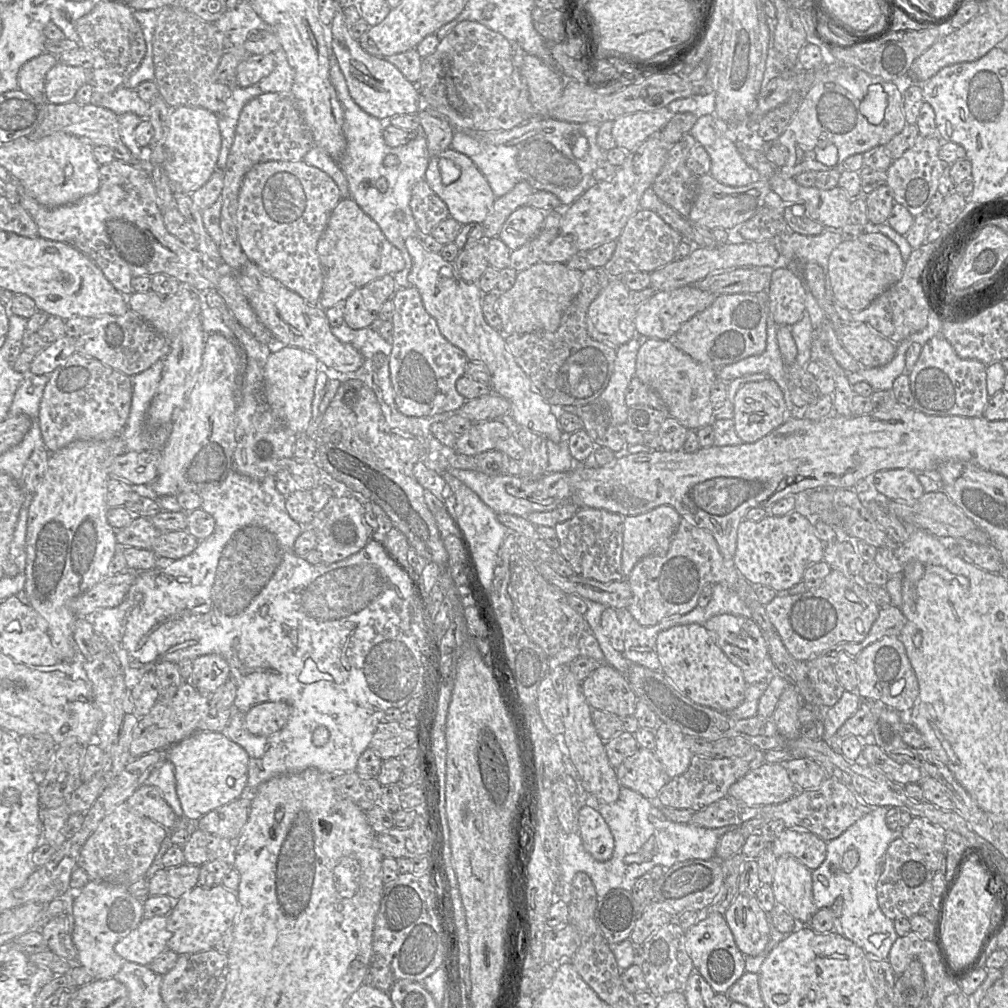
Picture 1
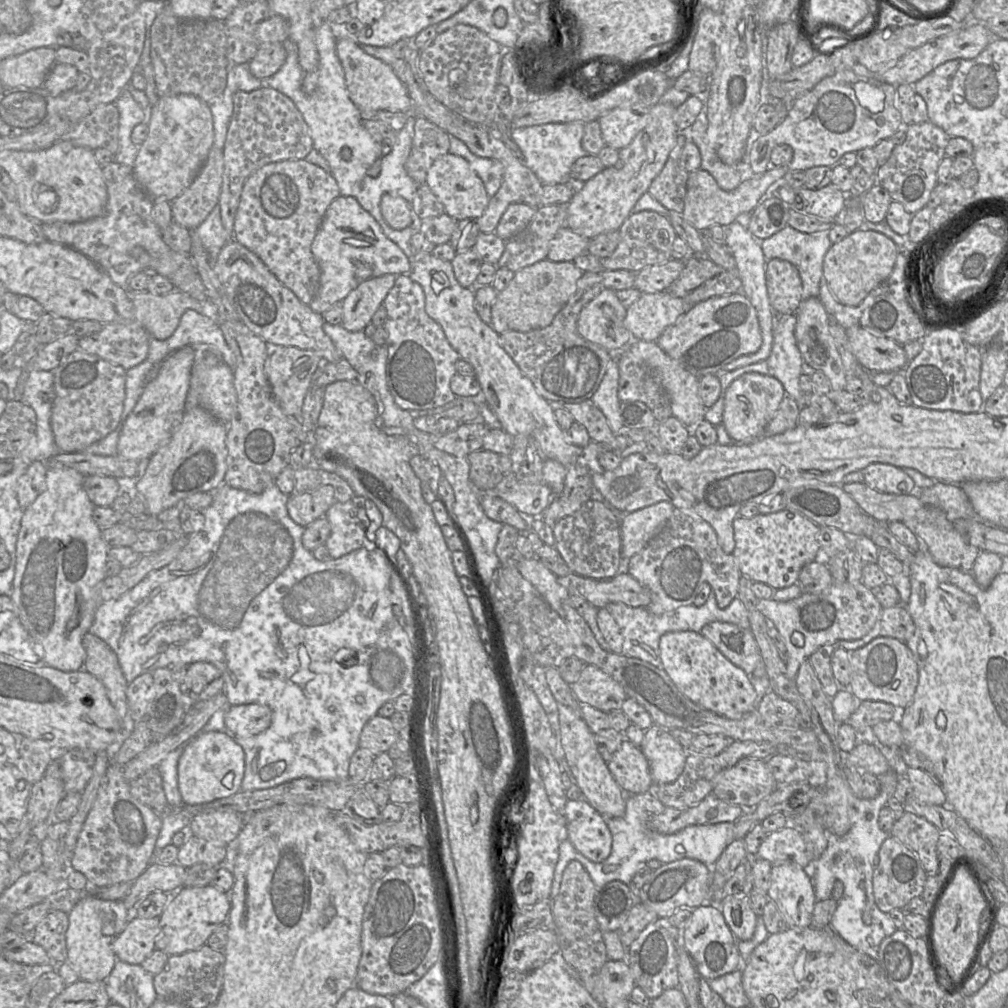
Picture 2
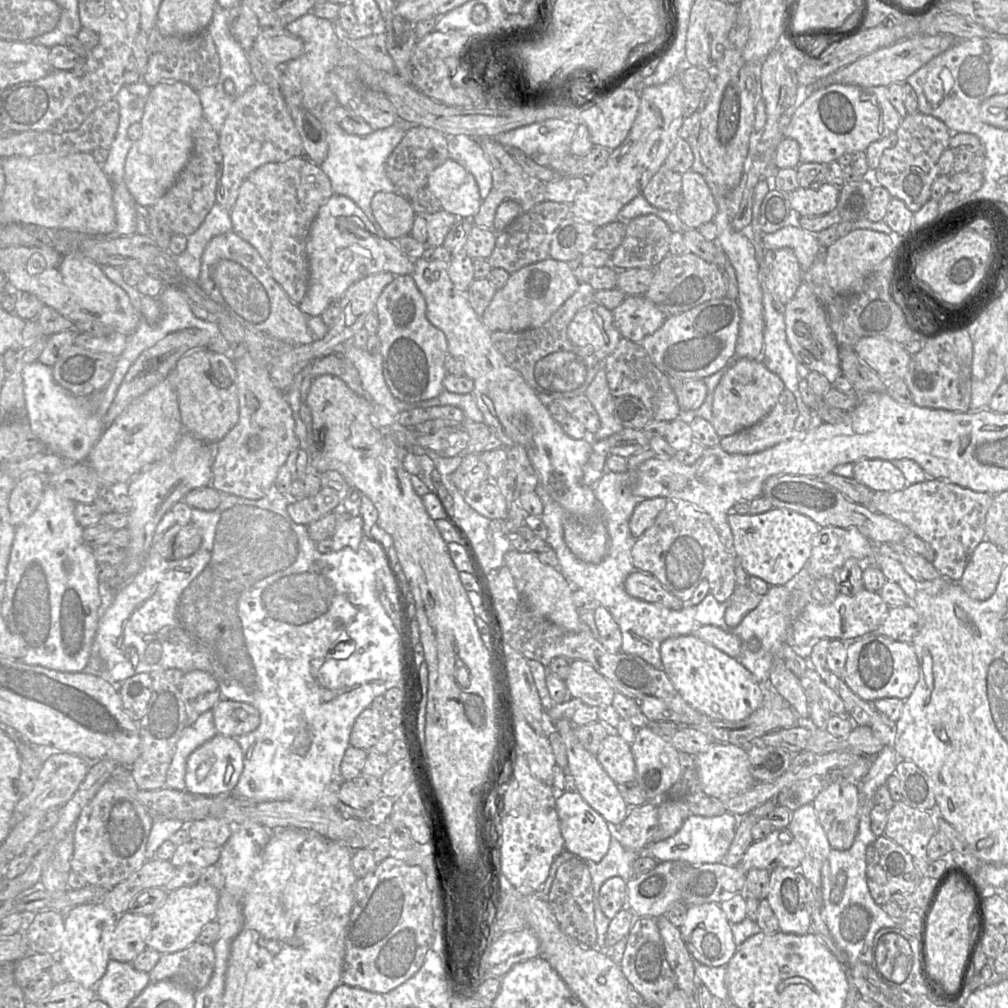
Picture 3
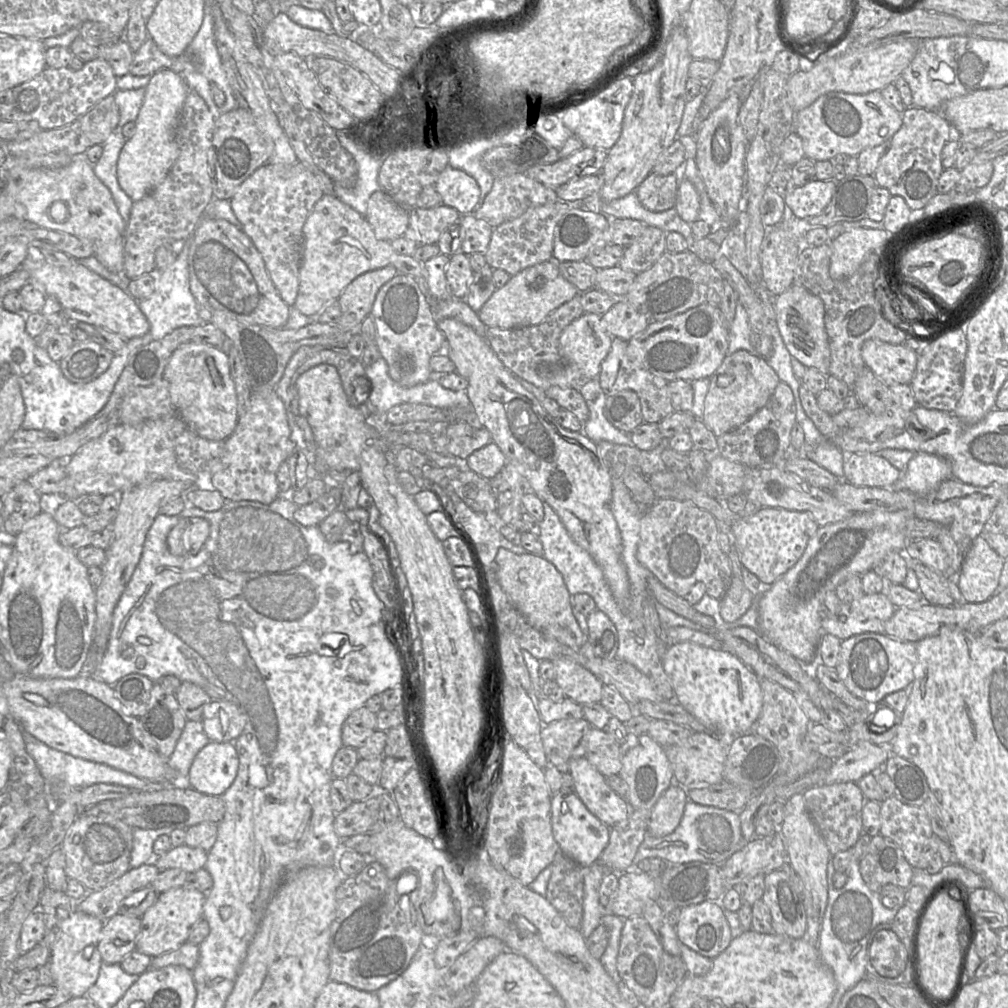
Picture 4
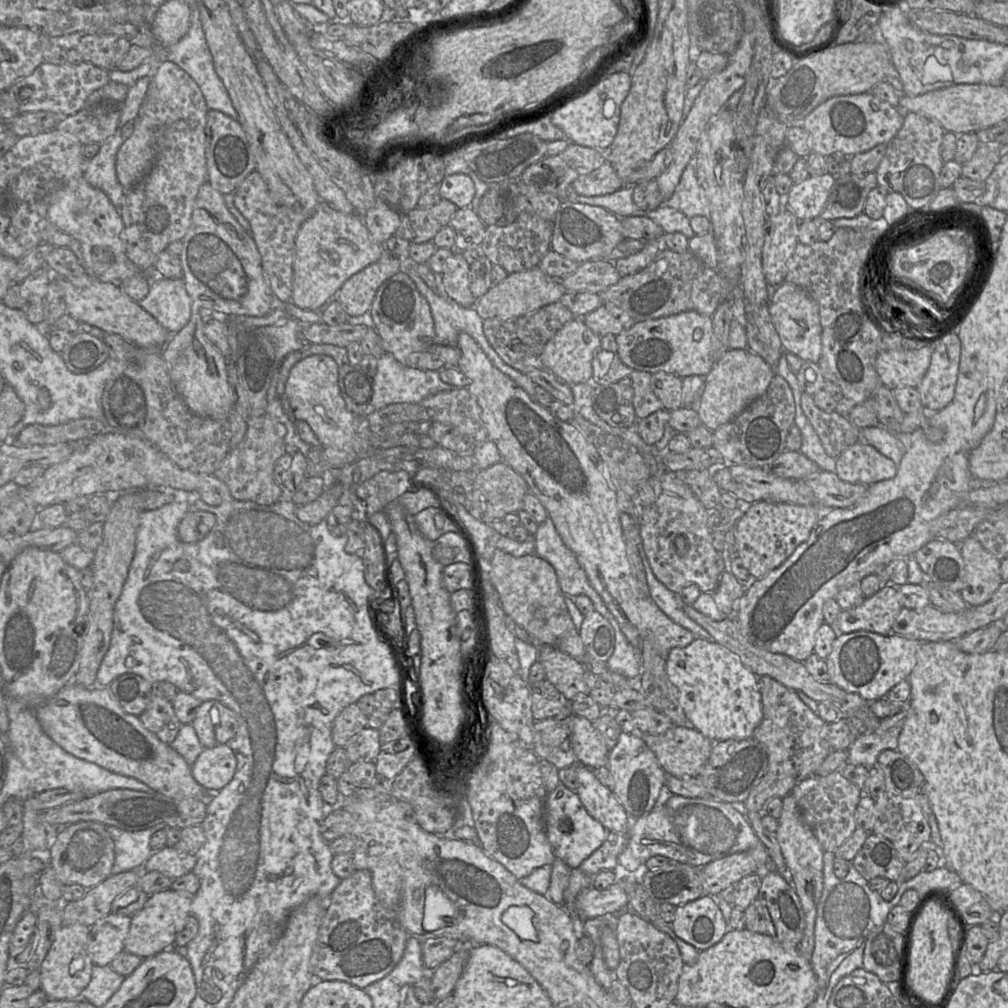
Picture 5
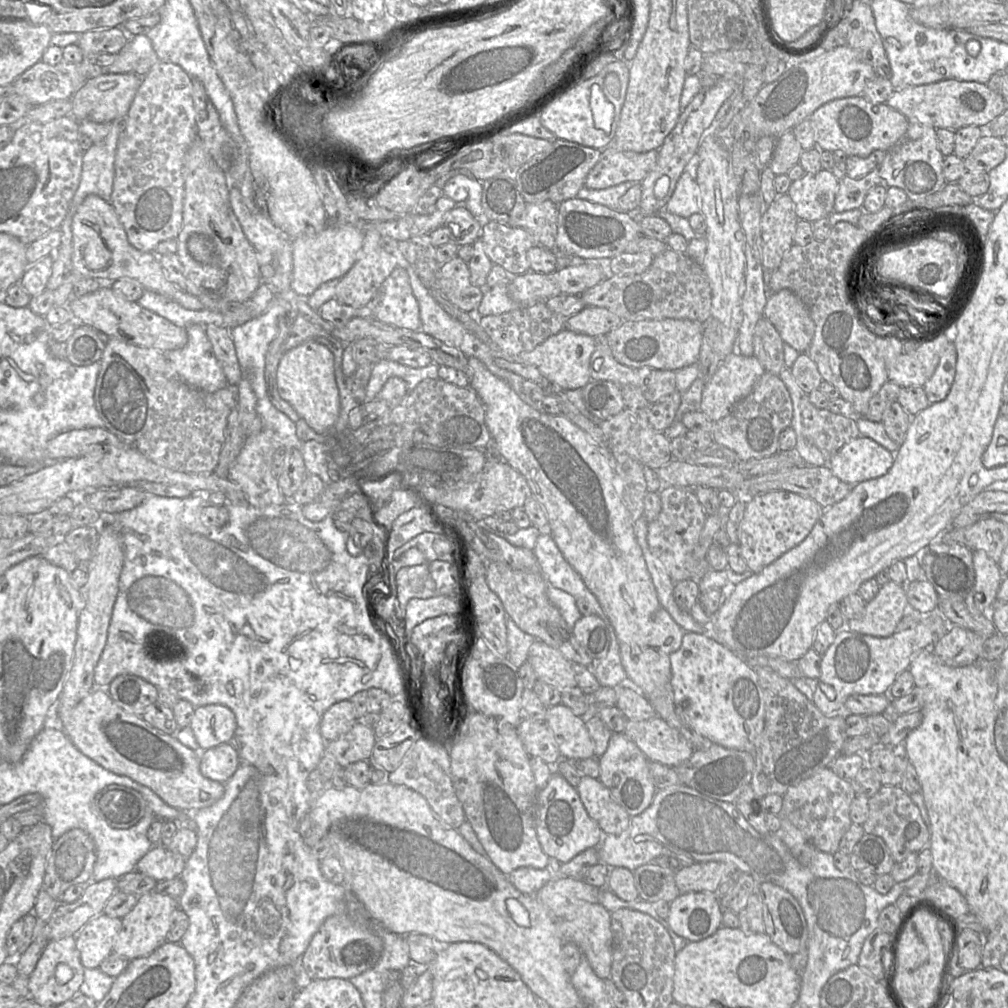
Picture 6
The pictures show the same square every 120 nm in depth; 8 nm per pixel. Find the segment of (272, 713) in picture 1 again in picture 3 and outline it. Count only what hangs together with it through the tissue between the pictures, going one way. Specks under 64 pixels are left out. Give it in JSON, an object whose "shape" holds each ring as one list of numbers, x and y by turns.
{"shape":[[221,699,212,712,217,734,223,736,240,737,260,724,259,711,249,703]]}

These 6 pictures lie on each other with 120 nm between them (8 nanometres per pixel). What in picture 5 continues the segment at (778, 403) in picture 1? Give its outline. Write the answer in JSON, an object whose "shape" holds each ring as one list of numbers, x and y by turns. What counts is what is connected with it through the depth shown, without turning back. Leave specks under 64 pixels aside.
{"shape":[[729,349,705,376,703,394,695,409,702,425,713,432,734,419,765,393,774,375,774,368,749,349]]}

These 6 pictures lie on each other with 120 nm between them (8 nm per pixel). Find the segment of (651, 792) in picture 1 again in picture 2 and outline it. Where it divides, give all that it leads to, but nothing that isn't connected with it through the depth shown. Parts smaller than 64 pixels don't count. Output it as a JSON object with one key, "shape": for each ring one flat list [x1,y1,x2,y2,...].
{"shape":[[624,739,607,766,625,793,654,792,649,762,640,747]]}

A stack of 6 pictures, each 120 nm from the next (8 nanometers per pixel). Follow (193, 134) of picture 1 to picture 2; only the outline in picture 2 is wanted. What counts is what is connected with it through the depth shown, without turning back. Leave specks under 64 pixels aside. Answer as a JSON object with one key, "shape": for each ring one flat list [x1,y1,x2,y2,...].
{"shape":[[188,94,160,97,155,105,149,105,147,113,148,135,138,147,133,173,142,189,154,200,171,202,192,183,204,165,214,145,213,117,208,104]]}

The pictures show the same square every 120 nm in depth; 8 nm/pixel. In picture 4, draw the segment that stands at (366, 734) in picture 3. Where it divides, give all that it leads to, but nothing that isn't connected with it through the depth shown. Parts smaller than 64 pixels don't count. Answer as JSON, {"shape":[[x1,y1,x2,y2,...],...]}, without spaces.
{"shape":[[365,706,351,712,342,725,343,746,359,748,377,730,376,714]]}

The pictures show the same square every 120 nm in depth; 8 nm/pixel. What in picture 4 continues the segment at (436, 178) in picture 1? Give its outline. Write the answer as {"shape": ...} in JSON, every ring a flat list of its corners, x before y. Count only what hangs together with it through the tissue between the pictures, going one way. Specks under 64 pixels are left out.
{"shape":[[447,166,435,183,442,204,454,208,460,215,473,214,479,201,480,187,466,172]]}

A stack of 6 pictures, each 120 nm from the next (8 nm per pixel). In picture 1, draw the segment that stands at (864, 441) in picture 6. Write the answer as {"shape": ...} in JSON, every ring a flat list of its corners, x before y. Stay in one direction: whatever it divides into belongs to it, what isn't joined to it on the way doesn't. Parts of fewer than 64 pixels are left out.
{"shape":[[887,469,872,474,875,489,890,500,913,505,925,493,917,474,909,469]]}

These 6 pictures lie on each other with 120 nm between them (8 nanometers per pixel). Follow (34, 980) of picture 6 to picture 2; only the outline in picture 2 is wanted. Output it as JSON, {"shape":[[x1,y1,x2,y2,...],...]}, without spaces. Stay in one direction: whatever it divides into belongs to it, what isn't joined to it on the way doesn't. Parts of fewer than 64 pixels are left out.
{"shape":[[94,893,83,897,68,913,69,926,66,932,67,963,80,980,105,981,116,962,111,944,123,932,132,911,120,900,105,900]]}

